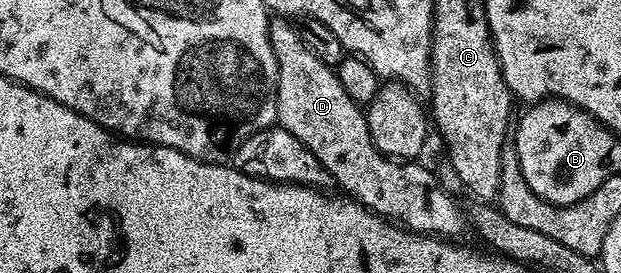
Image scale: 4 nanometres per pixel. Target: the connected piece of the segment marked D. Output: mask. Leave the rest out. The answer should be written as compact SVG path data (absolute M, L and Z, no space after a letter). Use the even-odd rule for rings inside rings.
M279 16L271 22L271 43L273 44L273 52L277 56L277 64L279 65L279 83L277 84L277 108L279 109L278 125L284 126L289 132L293 132L293 136L297 136L297 140L301 140L301 144L305 144L309 148L309 152L313 152L313 156L317 156L317 160L321 160L324 170L331 173L331 181L336 187L340 186L342 193L348 198L354 198L365 209L372 210L374 214L381 215L389 222L394 222L408 230L412 230L414 234L429 234L432 236L442 236L448 240L455 240L459 233L465 228L465 210L455 203L455 198L451 194L447 194L445 187L439 183L439 178L427 166L422 166L419 160L396 160L388 158L382 154L373 144L373 136L369 136L369 124L364 107L361 107L351 99L349 92L345 92L345 88L341 88L341 80L338 73L332 67L326 66L321 60L317 60L317 56L313 56L313 52L309 52L309 48L301 40L298 29L294 25L291 26L286 17Z

